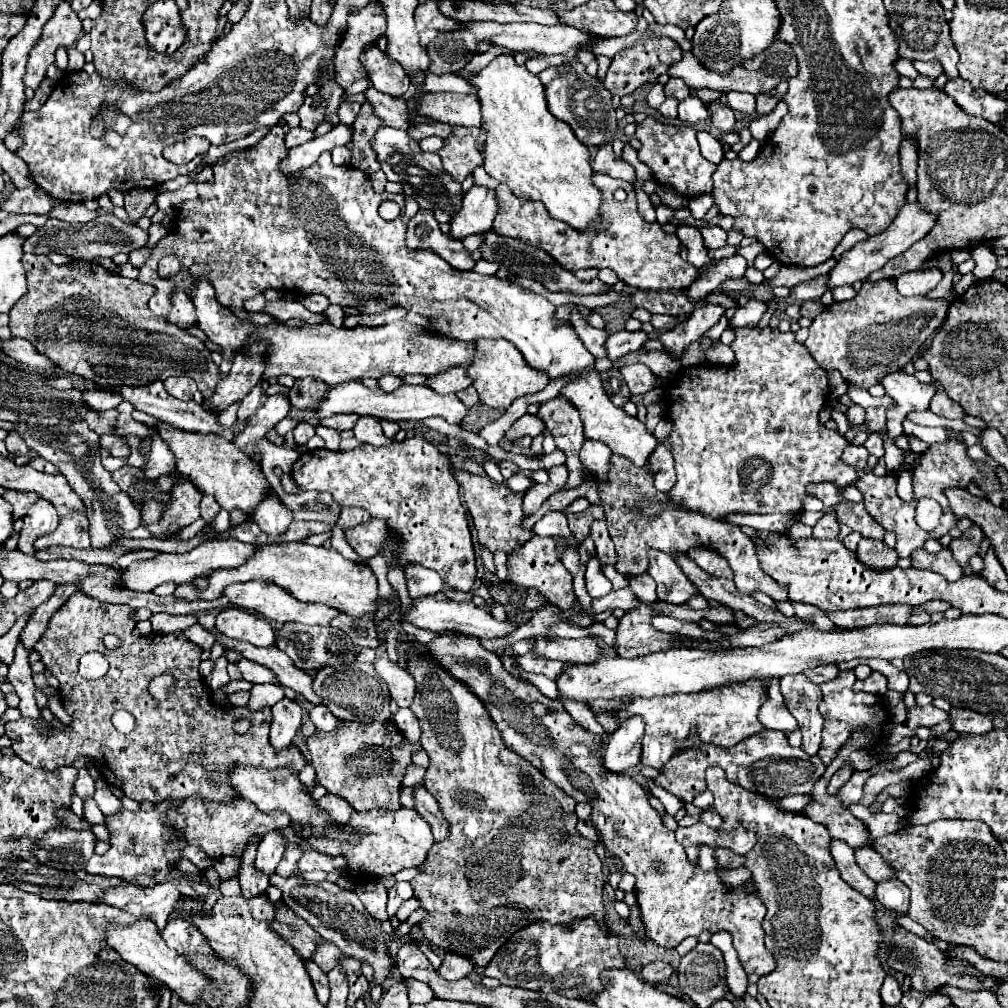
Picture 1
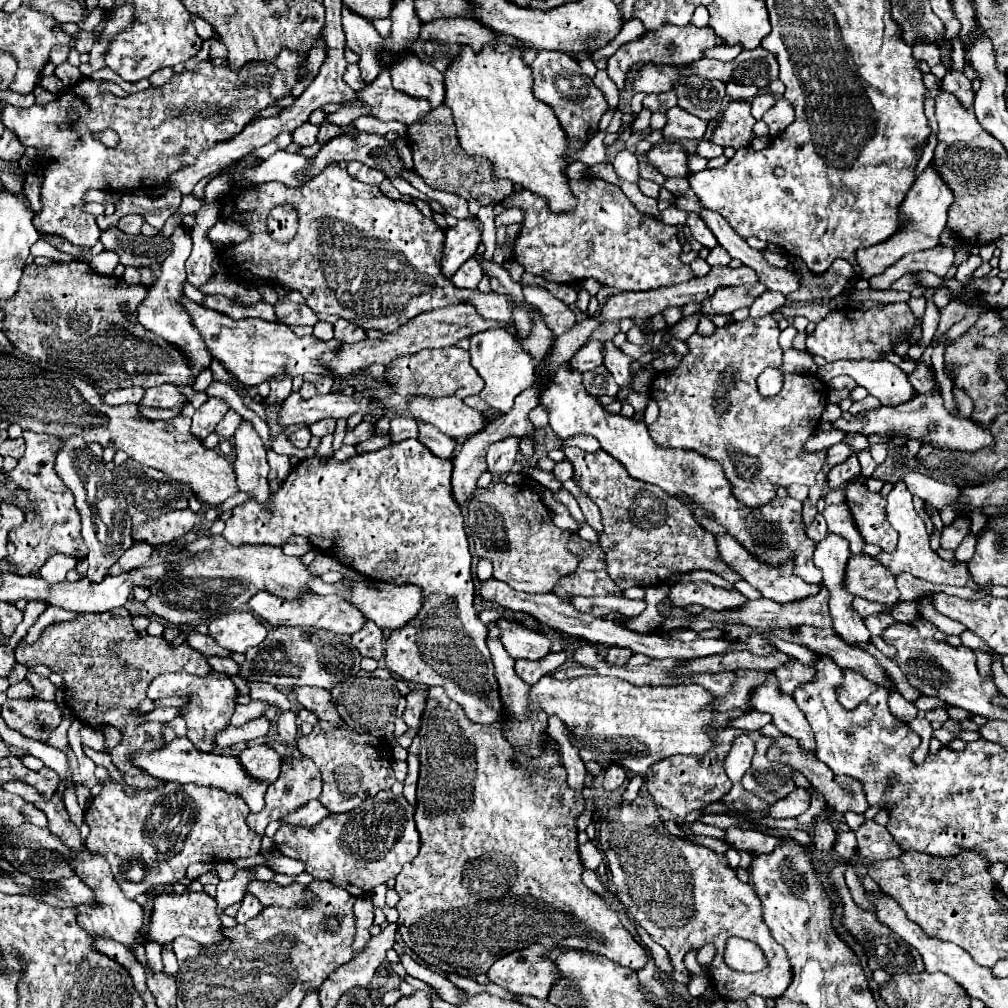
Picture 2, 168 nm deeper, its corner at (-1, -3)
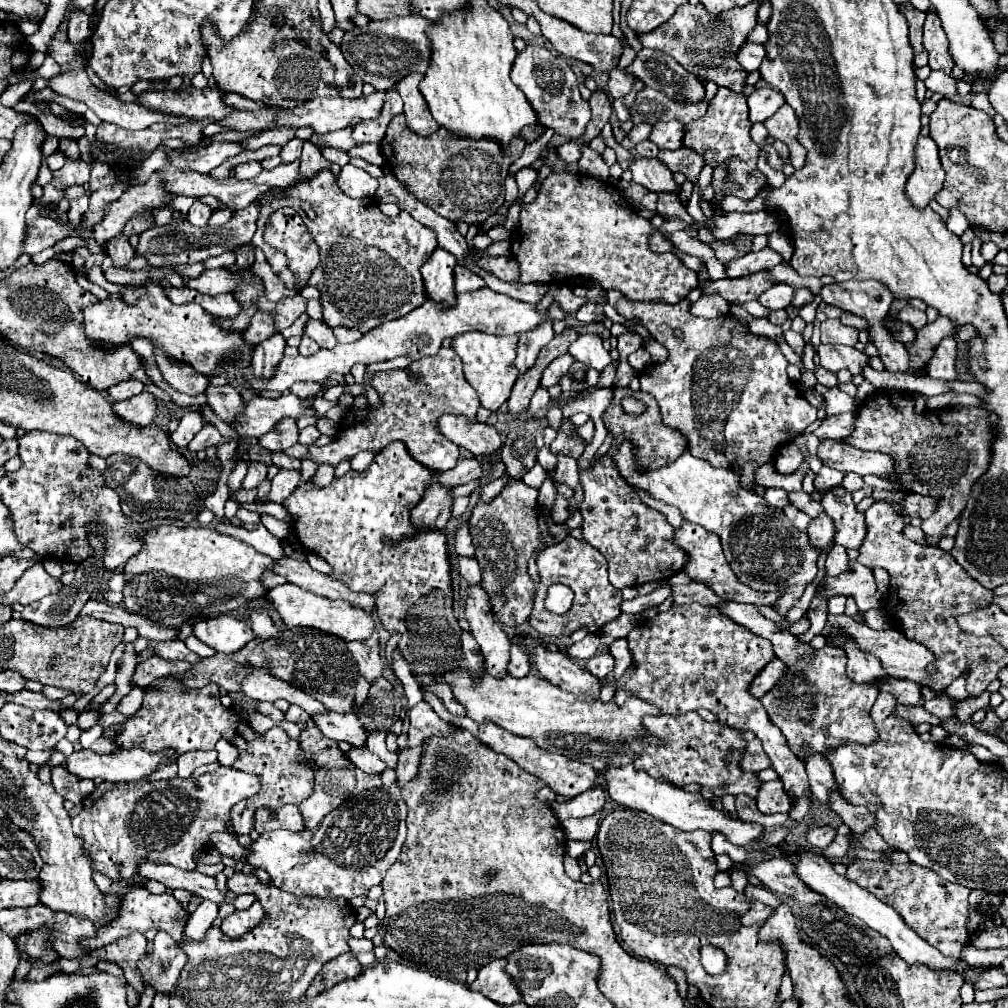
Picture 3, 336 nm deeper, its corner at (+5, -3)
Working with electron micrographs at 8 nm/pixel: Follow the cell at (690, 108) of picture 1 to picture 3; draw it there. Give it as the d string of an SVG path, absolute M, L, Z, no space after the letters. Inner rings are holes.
M668 121L652 125L652 133L648 139L656 143L658 149L680 149L682 135L684 135L684 125L680 121Z

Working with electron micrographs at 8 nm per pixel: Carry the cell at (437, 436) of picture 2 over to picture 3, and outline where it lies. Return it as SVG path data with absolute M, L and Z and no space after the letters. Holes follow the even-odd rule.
M442 347L434 357L424 357L420 361L414 361L410 369L418 371L422 379L420 381L410 379L402 369L374 373L374 377L370 379L370 385L380 395L382 407L378 409L352 407L344 415L344 419L338 423L338 433L332 439L332 443L328 443L326 447L308 449L306 457L302 459L312 459L316 465L324 465L324 463L338 465L340 461L350 459L360 451L378 453L388 443L402 441L408 453L412 455L412 459L416 459L430 471L440 473L440 471L452 469L458 461L460 449L456 443L452 443L438 431L438 417L446 413L456 413L456 415L466 415L470 423L476 423L478 421L476 411L480 407L478 393L470 387L470 383L466 383L462 375L462 361L458 359L456 351L450 347Z

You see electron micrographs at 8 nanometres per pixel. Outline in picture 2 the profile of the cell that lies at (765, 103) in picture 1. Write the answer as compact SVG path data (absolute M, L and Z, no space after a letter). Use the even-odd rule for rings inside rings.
M778 97L776 103L762 117L762 121L770 127L770 137L776 137L778 133L782 133L784 125L788 125L788 121L792 119L794 119L794 109L784 97Z

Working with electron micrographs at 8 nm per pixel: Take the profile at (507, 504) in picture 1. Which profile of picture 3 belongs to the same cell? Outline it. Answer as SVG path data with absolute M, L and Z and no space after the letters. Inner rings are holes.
M510 481L492 503L476 503L470 517L470 533L482 571L482 587L490 601L490 613L494 613L500 623L518 627L530 617L534 603L528 561L542 545L538 531L538 489L522 481Z

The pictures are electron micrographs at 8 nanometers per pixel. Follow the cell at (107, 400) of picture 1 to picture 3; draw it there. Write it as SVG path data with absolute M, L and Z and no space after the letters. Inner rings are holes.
M130 379L130 381L122 381L114 387L108 389L108 395L114 399L114 401L124 401L124 399L130 399L138 393L142 393L144 385L138 381L138 379Z

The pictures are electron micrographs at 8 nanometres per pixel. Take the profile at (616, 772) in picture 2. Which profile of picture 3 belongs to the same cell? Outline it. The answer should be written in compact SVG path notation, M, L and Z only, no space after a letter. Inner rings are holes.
M598 785L596 789L584 791L582 795L574 797L574 799L570 799L566 803L554 803L552 811L560 821L564 821L564 819L570 819L570 817L594 815L594 813L604 809L604 803L606 803L606 793Z

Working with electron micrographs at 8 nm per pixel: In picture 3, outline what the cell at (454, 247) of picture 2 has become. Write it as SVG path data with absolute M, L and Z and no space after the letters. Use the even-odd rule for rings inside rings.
M436 247L430 259L420 267L426 297L442 305L442 309L454 307L456 303L454 267L456 267L456 257L440 247Z

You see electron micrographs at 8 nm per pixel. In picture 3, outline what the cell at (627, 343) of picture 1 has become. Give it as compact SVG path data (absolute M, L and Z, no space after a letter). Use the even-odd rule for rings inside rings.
M566 353L566 355L562 355L562 359L554 359L554 363L550 363L548 367L546 367L546 371L542 373L542 383L540 383L540 387L552 387L552 385L556 385L558 381L560 381L560 377L570 369L570 363L572 363L574 359Z

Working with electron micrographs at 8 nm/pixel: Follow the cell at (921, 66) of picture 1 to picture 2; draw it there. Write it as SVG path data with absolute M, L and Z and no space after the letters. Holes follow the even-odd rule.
M924 43L914 45L914 57L918 61L926 61L930 67L940 63L940 51L936 51L932 45L924 45Z

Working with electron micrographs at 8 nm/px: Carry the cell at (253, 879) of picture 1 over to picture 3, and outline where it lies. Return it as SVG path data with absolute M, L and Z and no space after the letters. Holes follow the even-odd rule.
M254 901L254 905L246 911L236 911L232 913L230 917L226 917L222 921L222 933L236 939L236 937L242 937L246 931L254 929L256 923L260 923L262 919L266 917L266 911L262 909L262 905L258 901Z

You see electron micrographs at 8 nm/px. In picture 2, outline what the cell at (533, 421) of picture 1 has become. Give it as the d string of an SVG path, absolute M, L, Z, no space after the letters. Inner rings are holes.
M508 437L498 443L492 443L486 453L488 471L492 471L494 475L510 473L516 463L516 455L518 455L518 439L516 437Z

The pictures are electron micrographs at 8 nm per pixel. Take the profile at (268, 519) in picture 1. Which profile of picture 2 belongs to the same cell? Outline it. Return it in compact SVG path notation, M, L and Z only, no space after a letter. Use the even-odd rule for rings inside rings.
M244 421L234 433L234 471L238 475L240 491L248 493L260 505L268 505L272 491L268 483L268 461L264 445L250 421Z

